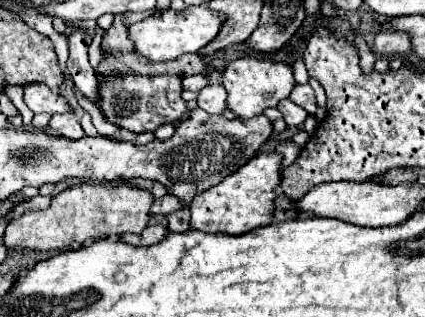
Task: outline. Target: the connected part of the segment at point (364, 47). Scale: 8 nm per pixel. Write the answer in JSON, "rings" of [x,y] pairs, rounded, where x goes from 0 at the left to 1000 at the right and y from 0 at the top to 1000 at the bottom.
{"rings":[[[835,110],[835,142],[840,142],[840,155],[845,155],[845,180],[849,180],[849,218],[854,218],[854,230],[873,230],[882,192],[887,192],[882,167],[868,155],[868,142],[859,136],[859,123],[845,117],[845,110]]]}

